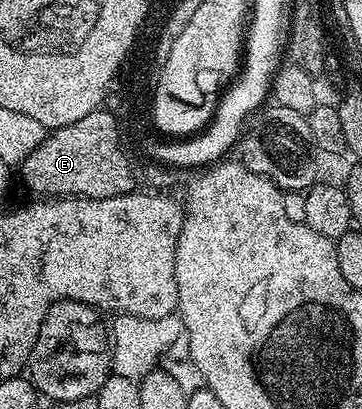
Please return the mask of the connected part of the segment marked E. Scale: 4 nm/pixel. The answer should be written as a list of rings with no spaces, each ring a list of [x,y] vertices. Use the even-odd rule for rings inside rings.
[[[110,110],[84,114],[84,118],[68,122],[68,126],[55,128],[24,158],[20,165],[23,189],[29,193],[34,188],[43,191],[62,189],[69,192],[86,192],[106,196],[130,187],[130,173],[118,152],[114,140],[115,120]]]

